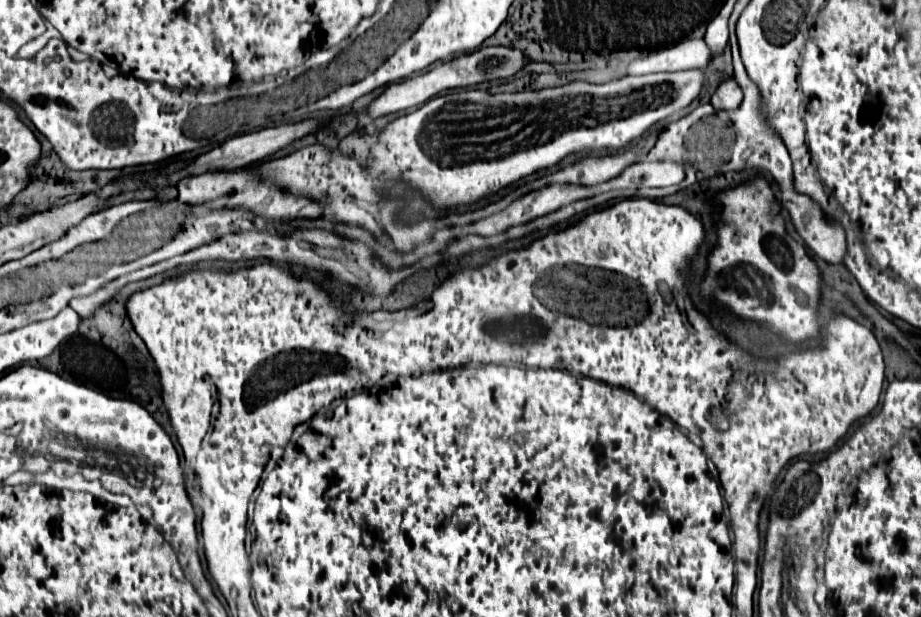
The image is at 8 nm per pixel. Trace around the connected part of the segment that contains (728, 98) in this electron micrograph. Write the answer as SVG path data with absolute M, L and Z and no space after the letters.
M727 80L717 88L717 92L711 98L711 104L717 112L719 110L737 110L741 100L743 100L741 88L735 84L735 80Z

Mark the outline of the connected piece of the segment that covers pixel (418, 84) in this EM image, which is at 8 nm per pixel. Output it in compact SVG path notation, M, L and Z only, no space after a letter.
M503 46L479 48L473 54L461 54L453 60L449 60L449 62L443 62L441 66L435 66L433 70L429 70L421 76L409 78L409 80L399 82L399 84L391 84L379 98L375 98L367 106L367 116L379 118L379 116L385 116L385 114L393 114L393 112L401 112L401 110L407 110L407 108L421 106L443 90L465 88L465 86L473 86L473 84L487 82L487 80L497 80L497 78L509 78L509 76L517 74L523 68L523 64L525 64L525 58L515 48L503 48Z

